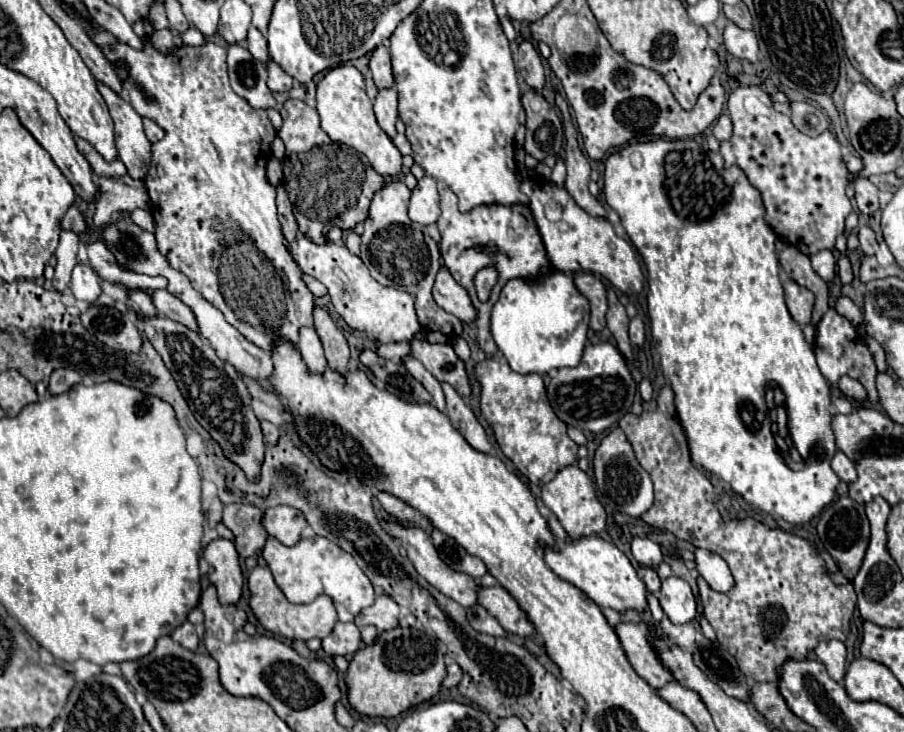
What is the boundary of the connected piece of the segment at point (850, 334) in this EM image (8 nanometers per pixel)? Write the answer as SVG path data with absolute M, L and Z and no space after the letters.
M829 308L823 314L821 322L817 324L813 350L815 350L815 356L817 356L817 364L819 364L821 374L829 380L829 384L833 388L837 388L841 376L851 376L851 378L855 378L855 380L859 380L863 384L863 388L869 394L871 404L877 404L877 400L879 400L879 394L875 390L875 374L877 374L877 368L873 364L873 356L871 356L869 348L865 346L863 338L859 336L859 332L851 326L851 322L847 318L843 318L843 316L839 316L833 308Z

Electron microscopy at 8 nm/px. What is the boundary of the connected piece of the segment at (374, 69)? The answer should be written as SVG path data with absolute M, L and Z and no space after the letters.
M379 44L373 54L371 54L371 62L369 62L369 70L373 74L373 80L377 84L377 88L391 88L393 86L393 72L391 72L391 58L389 58L389 50L387 46Z

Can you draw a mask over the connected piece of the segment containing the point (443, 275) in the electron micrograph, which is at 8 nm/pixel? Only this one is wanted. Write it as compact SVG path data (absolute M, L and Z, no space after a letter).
M441 268L435 278L433 298L445 312L457 316L461 322L475 322L475 306L471 306L467 290L463 290L463 286L459 286L445 268Z

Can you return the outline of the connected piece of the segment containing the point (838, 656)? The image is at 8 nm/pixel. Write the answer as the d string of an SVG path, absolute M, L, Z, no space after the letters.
M823 640L815 648L815 654L817 654L817 660L827 666L829 676L833 680L837 680L837 682L843 682L843 676L845 676L845 656L847 656L845 644L841 640Z

